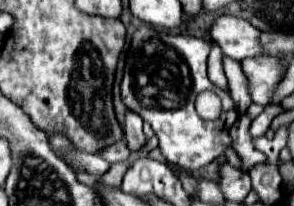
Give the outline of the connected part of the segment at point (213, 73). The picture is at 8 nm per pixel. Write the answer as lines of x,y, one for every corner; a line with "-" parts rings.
212,42
212,50
210,50
210,58
208,58
208,78
214,86
220,86
222,90
230,92
228,88
228,80
222,72
222,50
218,48
218,44

